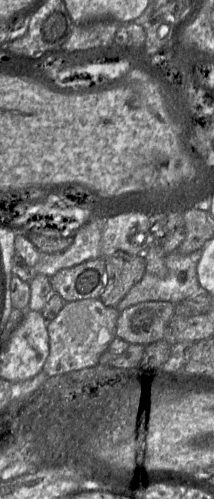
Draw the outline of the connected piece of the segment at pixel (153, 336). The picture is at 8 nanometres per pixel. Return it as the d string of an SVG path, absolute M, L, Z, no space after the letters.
M146 301L119 313L116 337L129 344L149 345L164 339L167 325L175 315L175 304L167 301Z

